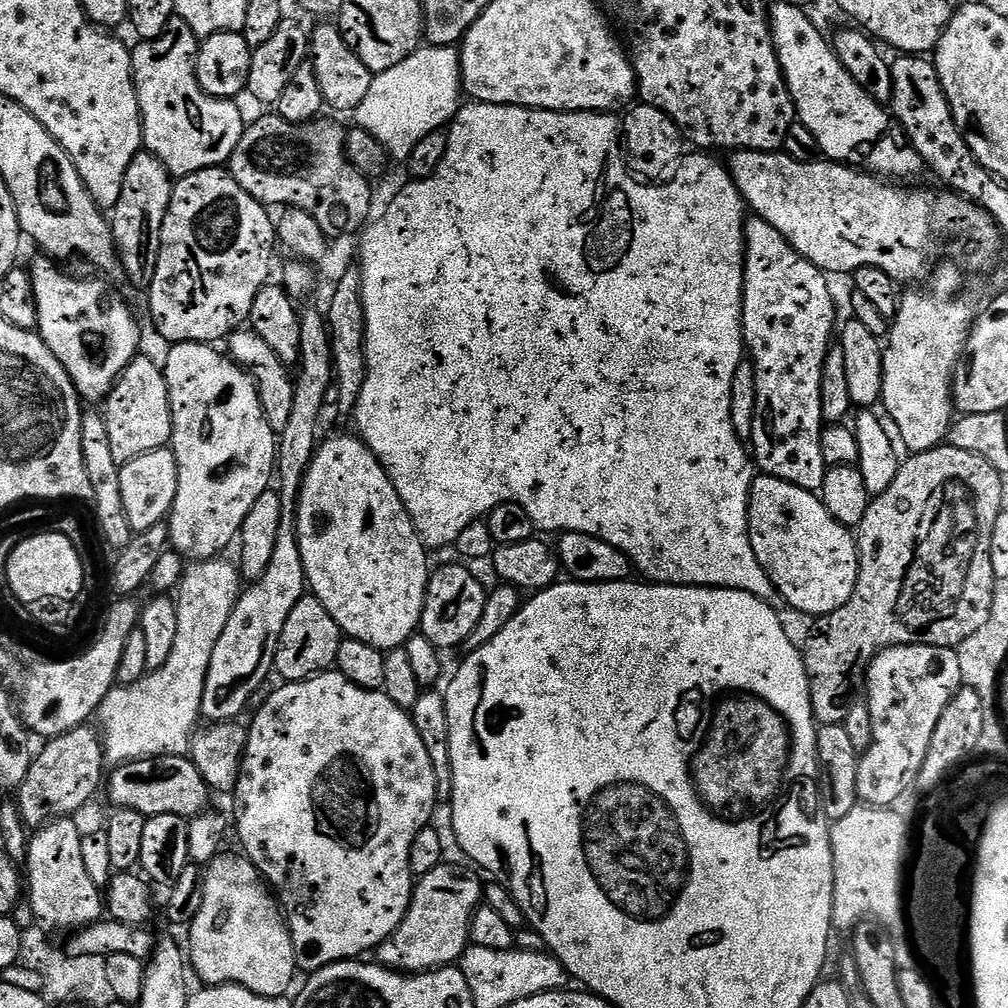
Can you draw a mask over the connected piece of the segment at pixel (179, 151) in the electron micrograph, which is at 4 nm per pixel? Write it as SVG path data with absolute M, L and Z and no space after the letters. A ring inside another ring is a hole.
M173 19L170 26L158 38L140 40L132 53L132 79L136 82L136 97L140 107L140 127L144 129L143 147L158 157L162 166L172 173L173 177L189 176L198 170L218 168L227 165L232 159L234 150L242 138L246 119L240 113L238 103L231 99L220 99L208 96L196 77L197 53L201 41L186 26L186 22Z

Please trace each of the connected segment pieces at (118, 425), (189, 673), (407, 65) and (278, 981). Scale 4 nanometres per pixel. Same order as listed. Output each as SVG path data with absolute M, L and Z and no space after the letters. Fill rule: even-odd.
M144 354L137 355L108 393L107 404L108 409L103 409L102 415L108 427L111 453L118 465L123 466L142 454L169 447L172 439L172 407L164 370L157 361L155 364L147 360Z
M224 559L197 560L185 567L184 577L178 585L180 597L175 597L174 600L178 614L178 635L174 638L174 650L170 650L170 658L166 658L166 666L151 669L133 684L113 687L101 702L98 728L102 733L104 758L109 765L119 766L132 760L149 760L155 756L189 755L193 735L202 720L200 707L206 674L210 670L210 654L214 654L214 646L218 646L218 638L222 638L222 630L226 630L226 622L242 591L242 573L239 567L233 561L231 564Z
M421 46L410 58L398 62L385 72L373 75L366 98L356 107L355 123L365 128L378 142L384 144L393 161L407 161L410 150L426 134L439 132L462 107L460 83L460 54L455 47L433 48Z
M243 854L216 856L203 869L202 875L202 906L187 929L188 944L186 943L186 956L195 979L197 976L201 980L199 983L204 986L237 984L259 996L284 996L292 979L298 976L298 969L292 935L288 932L283 911L264 877Z

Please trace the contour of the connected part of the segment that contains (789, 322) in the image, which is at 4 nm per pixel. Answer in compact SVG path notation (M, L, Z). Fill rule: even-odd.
M752 218L745 223L744 226L744 305L742 306L742 326L744 327L744 346L747 355L750 357L751 364L756 369L756 388L757 388L757 404L754 406L754 418L753 418L753 432L750 441L750 452L754 457L754 464L757 469L765 476L773 476L779 480L785 480L790 482L794 486L798 486L802 490L807 492L819 493L822 482L824 481L824 474L826 466L822 462L822 446L820 445L820 433L825 427L826 421L822 414L822 398L820 397L820 387L822 386L822 366L824 365L824 359L828 357L828 349L833 347L834 344L834 333L838 328L838 320L836 324L836 300L832 297L832 288L828 285L829 277L824 273L821 268L814 266L806 258L802 258L802 254L798 254L798 250L794 250L794 246L790 246L790 242L786 238L782 238L782 234L778 234L778 230L774 230L774 226L770 226L770 222L759 218Z

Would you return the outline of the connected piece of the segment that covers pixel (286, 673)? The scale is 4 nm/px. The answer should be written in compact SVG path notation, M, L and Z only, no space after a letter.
M306 594L290 610L290 618L286 618L286 626L282 626L282 638L278 638L278 650L274 665L275 675L284 682L309 680L329 671L338 658L338 646L342 639L340 627L330 618L326 606L317 596Z

